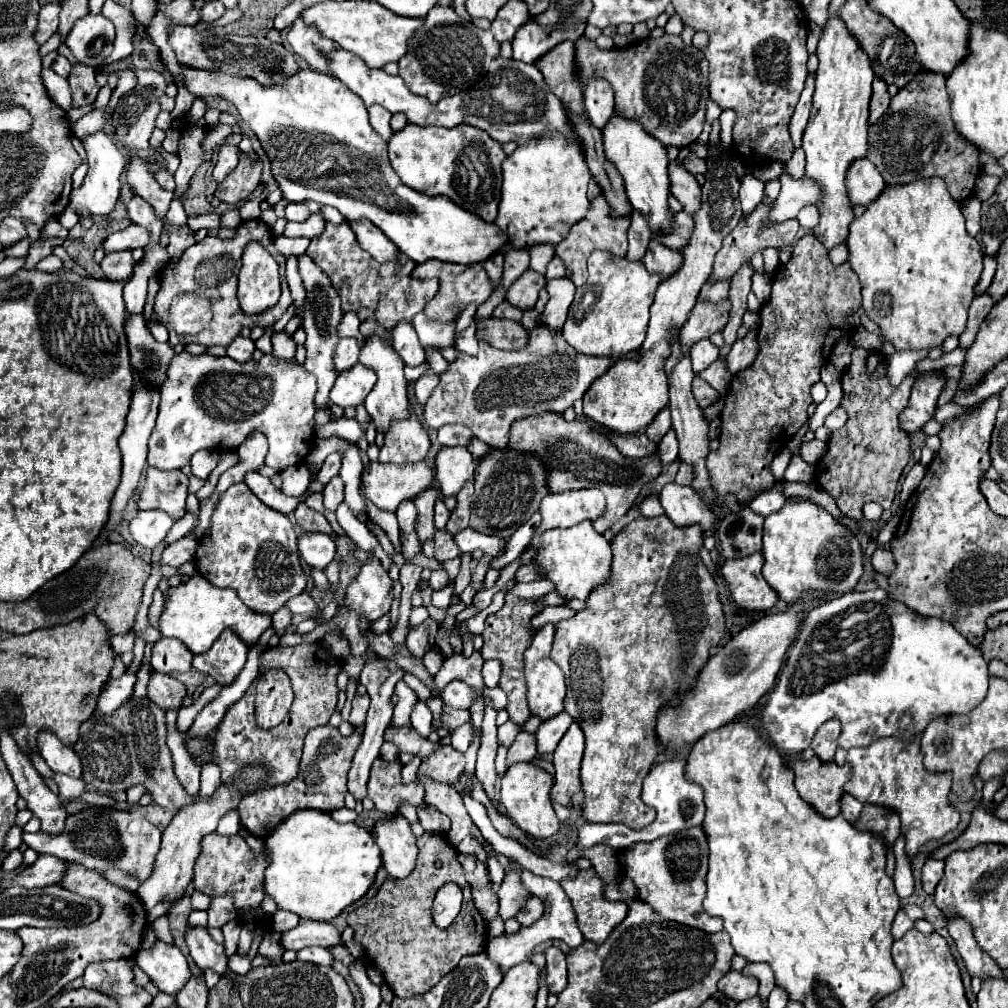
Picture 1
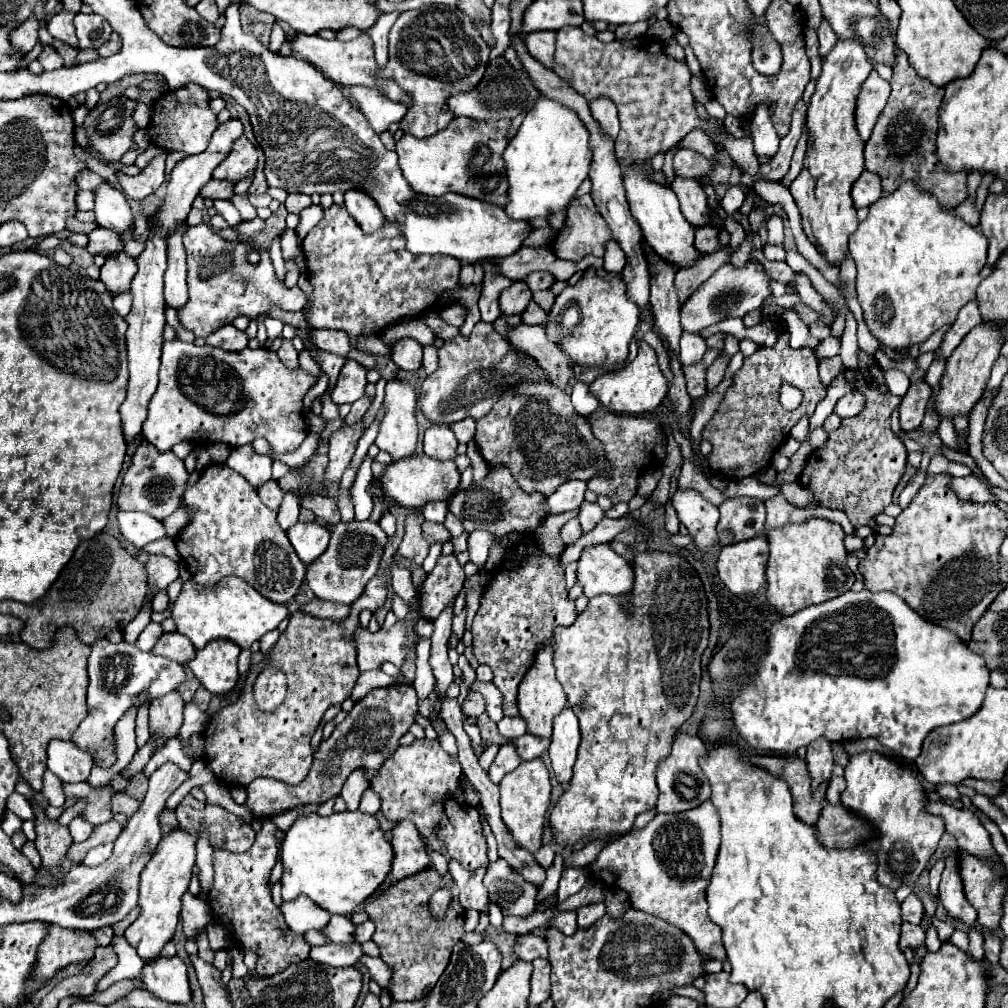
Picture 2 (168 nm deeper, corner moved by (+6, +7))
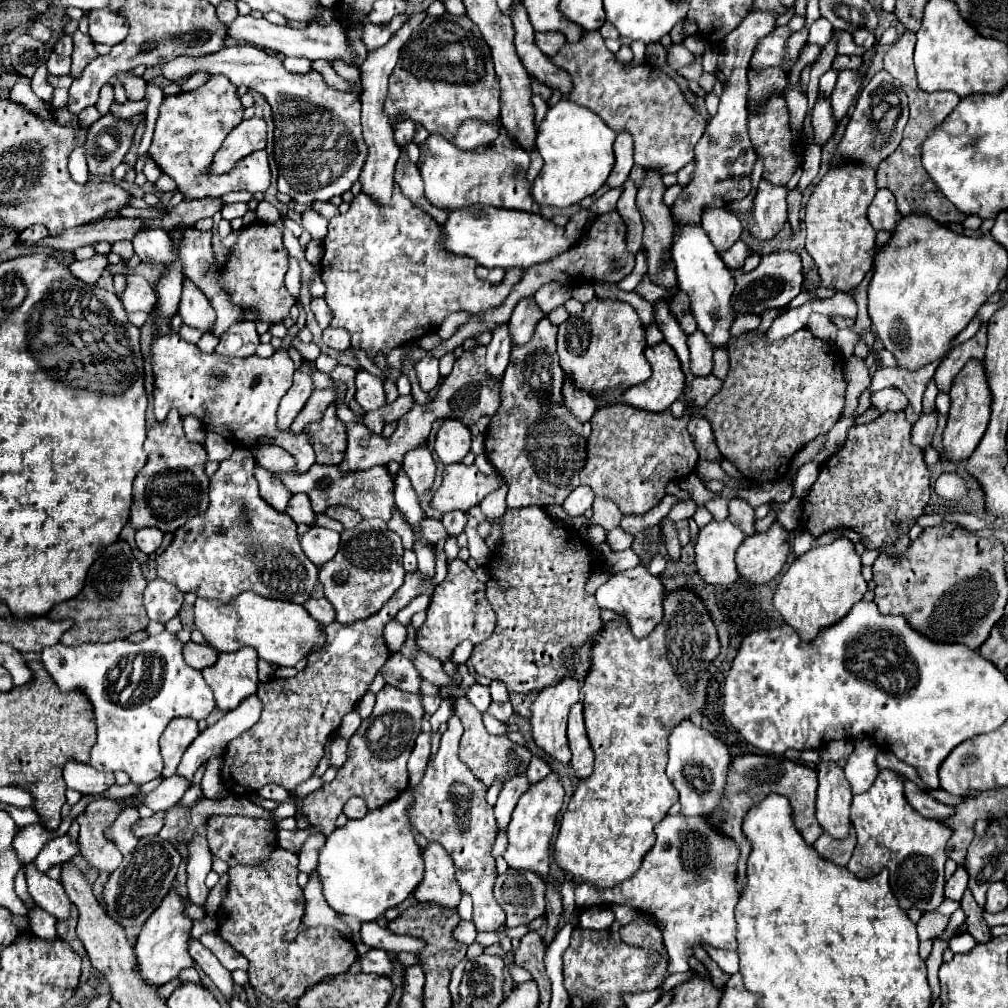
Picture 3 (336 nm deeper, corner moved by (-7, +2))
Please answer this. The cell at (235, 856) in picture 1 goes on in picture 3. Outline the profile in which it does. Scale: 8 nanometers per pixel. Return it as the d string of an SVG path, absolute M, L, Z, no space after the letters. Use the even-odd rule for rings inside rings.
M277 847L271 853L269 861L261 865L231 867L229 883L227 883L227 897L223 901L223 913L215 915L219 923L219 935L223 937L223 941L227 941L245 959L249 959L251 987L275 1001L297 1001L297 997L301 997L301 993L305 993L309 985L319 983L327 975L345 973L357 959L355 943L347 937L341 937L341 933L335 927L299 929L301 919L305 915L305 897L303 897L303 889L297 885L297 875L299 875L297 865L299 865L297 853ZM285 931L297 931L297 939L293 943L281 941L281 935Z

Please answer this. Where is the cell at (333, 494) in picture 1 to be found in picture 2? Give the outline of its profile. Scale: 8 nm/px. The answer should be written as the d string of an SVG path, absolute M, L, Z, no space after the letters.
M360 422L352 428L340 428L332 434L330 438L330 452L328 452L328 468L324 472L324 482L332 484L332 482L340 482L346 466L350 464L354 450L356 450L356 442L362 436L362 426Z

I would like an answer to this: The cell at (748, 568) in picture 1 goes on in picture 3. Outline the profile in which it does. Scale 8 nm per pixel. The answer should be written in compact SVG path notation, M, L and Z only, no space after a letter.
M773 521L773 525L767 531L749 535L741 543L741 547L737 549L735 561L737 561L739 575L745 577L745 579L749 579L753 585L767 583L767 581L771 581L781 571L781 567L787 561L787 553L789 553L789 531L779 521Z

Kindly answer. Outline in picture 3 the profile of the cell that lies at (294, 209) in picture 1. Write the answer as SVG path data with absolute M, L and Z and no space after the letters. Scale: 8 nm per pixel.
M315 201L313 203L313 209L321 215L321 217L325 217L325 219L331 219L333 215L339 215L339 209L333 205L333 203L323 203L323 201Z

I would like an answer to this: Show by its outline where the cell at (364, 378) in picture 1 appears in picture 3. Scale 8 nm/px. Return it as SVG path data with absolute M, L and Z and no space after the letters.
M359 371L357 373L357 403L363 407L365 413L381 409L387 401L385 401L385 391L383 391L383 381L367 371Z

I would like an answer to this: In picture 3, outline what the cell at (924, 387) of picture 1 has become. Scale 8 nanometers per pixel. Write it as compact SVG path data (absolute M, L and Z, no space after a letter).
M935 413L921 415L921 419L913 425L913 431L911 431L913 445L917 445L919 449L925 449L931 443L935 429L937 429L937 415Z

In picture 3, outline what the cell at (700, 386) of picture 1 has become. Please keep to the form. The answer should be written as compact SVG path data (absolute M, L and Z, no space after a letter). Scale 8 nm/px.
M707 375L707 377L695 377L689 393L685 395L685 403L691 403L695 407L705 407L705 403L721 389L723 381L719 381L715 375Z

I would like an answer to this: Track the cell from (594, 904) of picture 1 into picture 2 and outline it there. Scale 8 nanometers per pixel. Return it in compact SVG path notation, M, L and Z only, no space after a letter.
M602 902L586 904L586 906L576 908L576 914L578 914L578 928L584 930L584 928L590 928L596 920L600 920L606 914L606 908Z

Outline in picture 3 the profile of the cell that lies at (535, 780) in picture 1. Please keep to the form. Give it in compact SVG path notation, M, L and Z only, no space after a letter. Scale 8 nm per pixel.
M551 773L549 777L545 777L539 783L531 785L521 795L521 799L513 811L509 829L507 829L509 845L507 845L507 851L503 853L509 867L527 869L527 871L533 871L541 877L547 877L547 873L549 873L549 845L551 845L553 831L555 831L557 815L563 805L563 795L565 795L563 785L555 773Z

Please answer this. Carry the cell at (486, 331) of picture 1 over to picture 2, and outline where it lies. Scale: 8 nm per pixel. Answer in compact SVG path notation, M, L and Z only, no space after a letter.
M518 324L506 332L506 338L516 350L532 354L532 358L544 370L548 370L554 386L558 386L558 388L566 386L572 370L564 358L564 354L558 350L558 346L546 338L546 332L542 330L542 326Z

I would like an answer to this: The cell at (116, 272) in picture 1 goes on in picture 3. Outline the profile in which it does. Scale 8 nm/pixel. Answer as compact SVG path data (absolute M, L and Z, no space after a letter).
M127 275L127 289L121 295L121 301L123 301L127 313L133 313L133 311L149 313L153 309L153 305L157 303L157 297L145 277Z

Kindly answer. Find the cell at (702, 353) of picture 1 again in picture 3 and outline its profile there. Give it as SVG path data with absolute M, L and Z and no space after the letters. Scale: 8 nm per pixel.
M697 329L689 337L689 363L691 363L691 373L697 377L705 377L713 369L713 347L709 345L707 337Z

